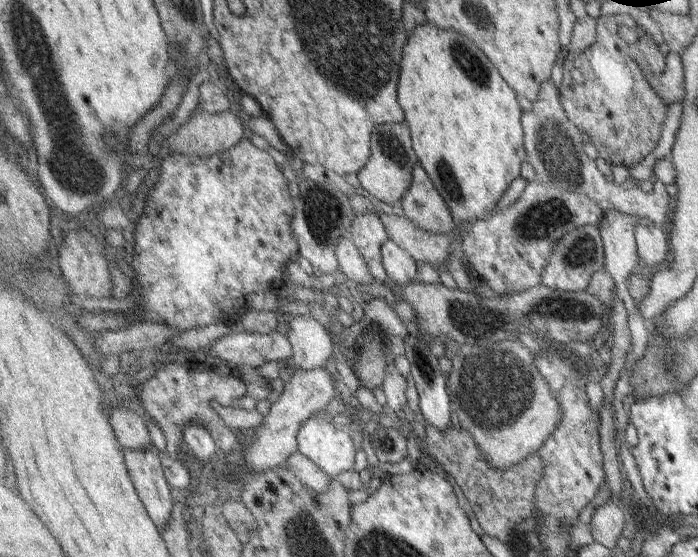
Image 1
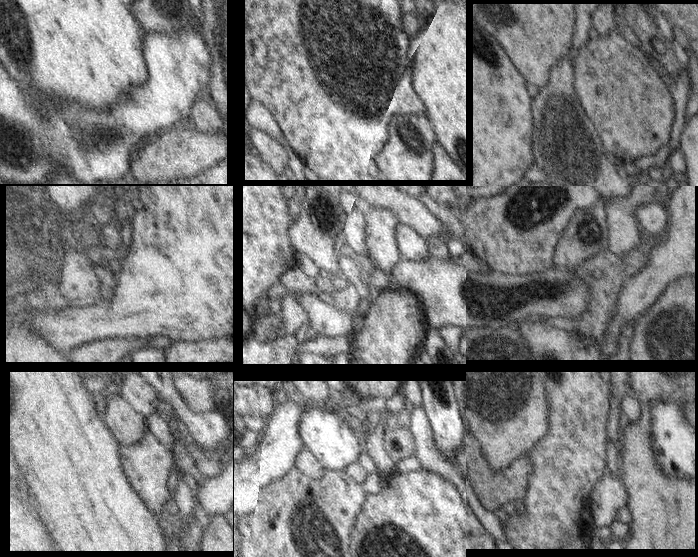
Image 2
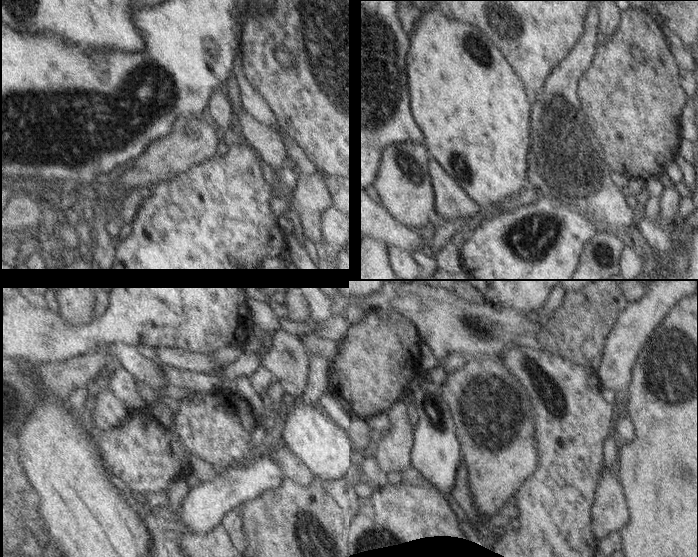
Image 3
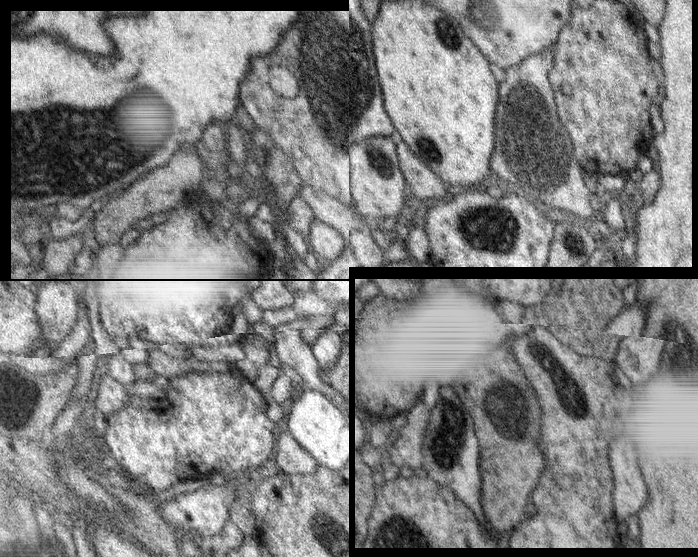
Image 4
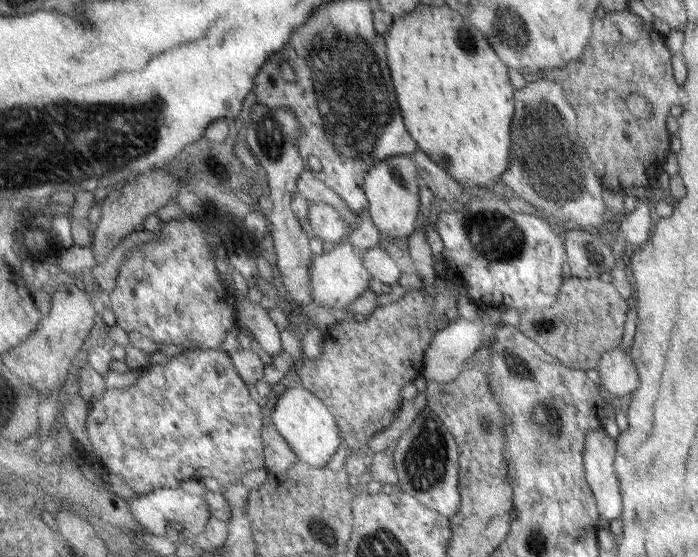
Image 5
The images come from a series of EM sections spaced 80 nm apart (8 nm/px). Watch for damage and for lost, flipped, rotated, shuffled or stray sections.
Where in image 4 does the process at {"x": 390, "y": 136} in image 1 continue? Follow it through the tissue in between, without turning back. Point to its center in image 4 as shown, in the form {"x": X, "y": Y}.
{"x": 377, "y": 182}

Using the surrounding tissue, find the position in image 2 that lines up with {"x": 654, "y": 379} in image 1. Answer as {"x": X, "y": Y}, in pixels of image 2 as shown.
{"x": 655, "y": 355}

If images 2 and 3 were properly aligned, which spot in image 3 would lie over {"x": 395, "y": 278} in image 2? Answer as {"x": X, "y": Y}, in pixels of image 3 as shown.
{"x": 380, "y": 300}

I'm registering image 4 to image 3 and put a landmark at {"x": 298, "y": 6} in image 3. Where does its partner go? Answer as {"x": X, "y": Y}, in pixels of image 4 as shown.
{"x": 293, "y": 27}

